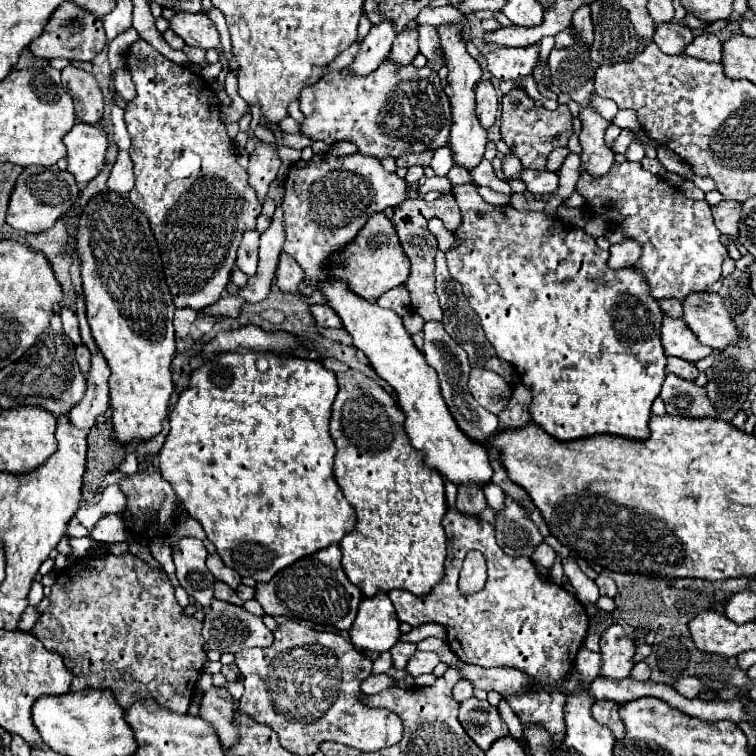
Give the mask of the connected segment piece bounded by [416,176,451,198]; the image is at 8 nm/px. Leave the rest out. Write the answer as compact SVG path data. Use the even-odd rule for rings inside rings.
M432 176L432 178L426 178L426 184L422 184L422 186L420 186L420 192L416 192L416 196L418 196L418 198L424 198L424 194L426 194L426 192L433 190L439 192L442 191L442 193L450 192L451 183L449 182L446 176L444 177Z

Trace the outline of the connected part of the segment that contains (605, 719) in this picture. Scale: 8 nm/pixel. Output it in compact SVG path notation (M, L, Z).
M598 700L596 706L592 706L592 716L600 724L606 724L612 730L612 734L620 740L620 738L624 738L624 724L622 724L622 720L618 716L618 708L620 708L620 704L616 704L616 702Z

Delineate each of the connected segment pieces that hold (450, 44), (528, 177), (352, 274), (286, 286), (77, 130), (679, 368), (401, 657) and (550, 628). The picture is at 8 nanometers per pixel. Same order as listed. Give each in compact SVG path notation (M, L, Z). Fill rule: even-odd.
M442 24L436 26L436 32L440 34L442 50L444 50L444 64L450 70L448 72L448 86L444 88L450 106L452 106L452 126L450 126L450 150L452 150L452 160L456 166L466 168L468 172L480 164L484 150L486 150L486 130L480 126L476 114L474 114L474 86L482 78L482 68L480 64L466 52L466 44L462 40L462 26L460 24Z
M522 170L514 178L524 182L526 190L530 194L534 194L534 196L536 194L552 194L558 188L558 176L554 172L546 172L546 170L542 170L542 172L538 172L538 170Z
M372 214L372 218L368 218L360 234L356 234L356 238L348 242L344 250L336 250L336 254L332 254L328 264L330 264L330 280L344 280L346 286L356 296L368 302L374 302L384 292L404 284L410 272L410 260L402 252L392 220L386 214Z
M280 254L278 270L276 270L276 284L284 292L298 292L298 284L304 280L304 270L290 254Z
M76 122L72 130L64 136L66 144L66 172L72 172L78 184L88 184L98 176L104 166L108 136L100 126L90 126Z
M668 358L668 372L676 374L678 378L686 378L690 382L698 376L698 368L692 362L684 362L680 358Z
M396 642L396 646L392 646L390 654L392 654L392 666L396 670L404 670L408 658L416 652L416 644L408 644L408 642Z
M448 508L442 518L442 526L444 526L446 538L448 538L446 540L448 554L446 554L446 562L444 562L444 578L426 596L414 596L404 590L388 592L388 596L396 608L398 620L410 624L412 628L422 626L426 622L442 624L446 628L448 646L460 660L464 660L468 664L478 664L482 668L506 666L506 668L516 668L516 670L528 674L534 682L534 688L528 694L506 694L502 698L508 700L510 708L516 712L516 716L520 718L520 722L524 726L536 724L536 726L550 730L552 746L554 746L554 750L558 750L564 740L564 710L562 710L564 708L564 690L560 686L564 682L564 672L572 670L576 654L588 634L590 618L586 614L586 608L576 600L576 596L566 592L562 586L554 584L550 578L540 578L542 574L536 572L530 558L506 556L494 540L494 526L484 520L478 520L478 516L468 516L468 514L458 512L456 508ZM470 550L480 550L484 554L486 564L488 564L488 580L480 592L462 594L458 590L458 572L462 568L462 560L464 560L466 552L470 552Z

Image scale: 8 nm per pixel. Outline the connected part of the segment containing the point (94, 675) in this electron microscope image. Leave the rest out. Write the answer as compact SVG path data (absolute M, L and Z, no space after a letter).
M128 552L122 556L86 556L66 566L52 584L48 608L30 632L48 650L56 650L64 658L64 666L74 674L70 692L86 688L112 690L124 710L140 698L154 698L160 706L186 714L202 674L200 668L206 662L202 622L184 614L184 608L174 598L174 586L162 570Z

